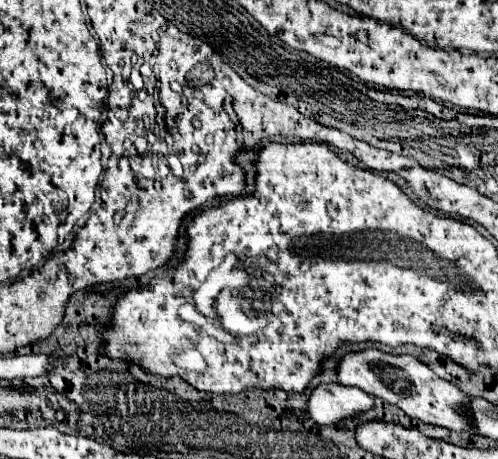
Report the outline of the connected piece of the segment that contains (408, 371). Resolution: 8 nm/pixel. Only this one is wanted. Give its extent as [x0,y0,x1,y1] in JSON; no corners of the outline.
[338,348,478,434]

